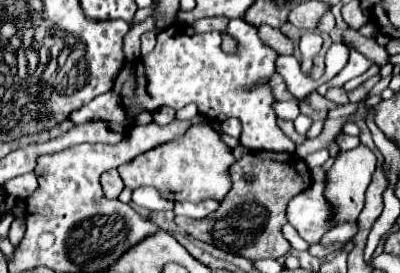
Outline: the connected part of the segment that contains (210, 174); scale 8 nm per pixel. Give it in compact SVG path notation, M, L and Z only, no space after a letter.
M195 123L189 131L165 145L157 145L133 161L121 165L117 171L129 189L157 187L165 199L171 201L203 201L207 197L223 199L231 189L229 167L235 163L231 149L221 141L209 123Z

